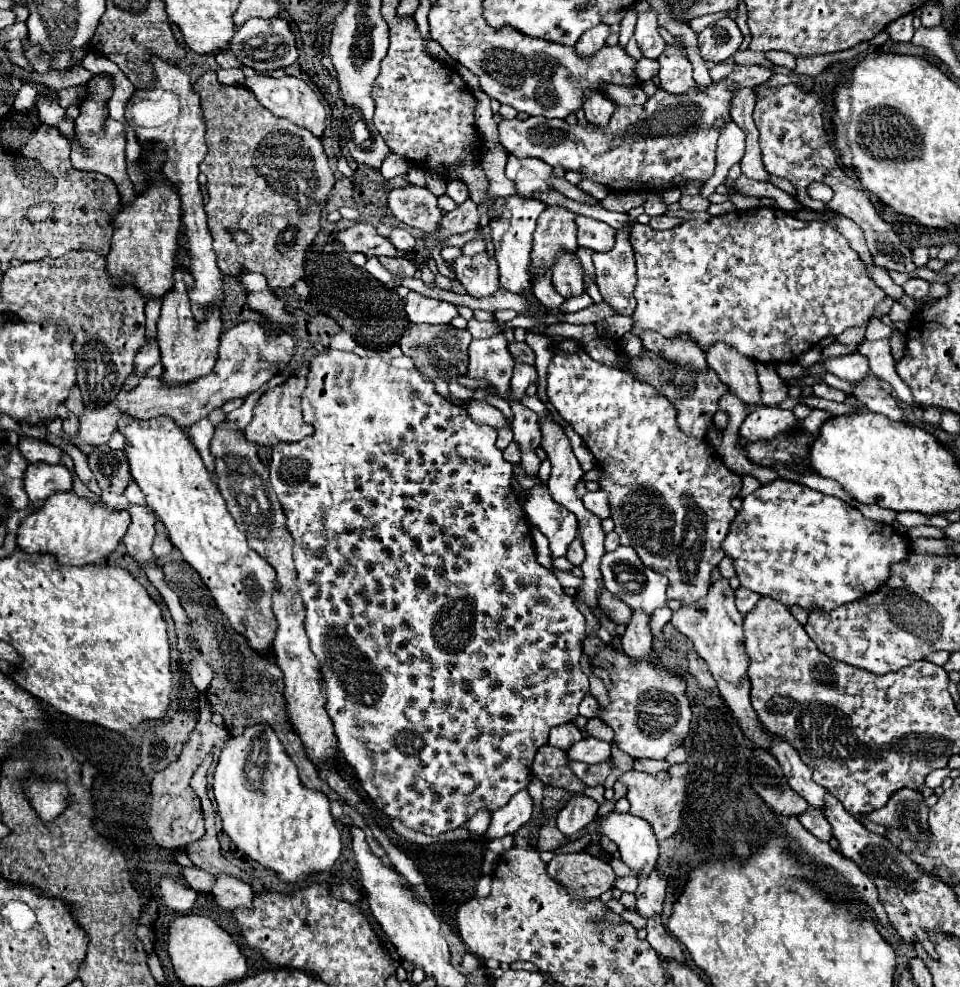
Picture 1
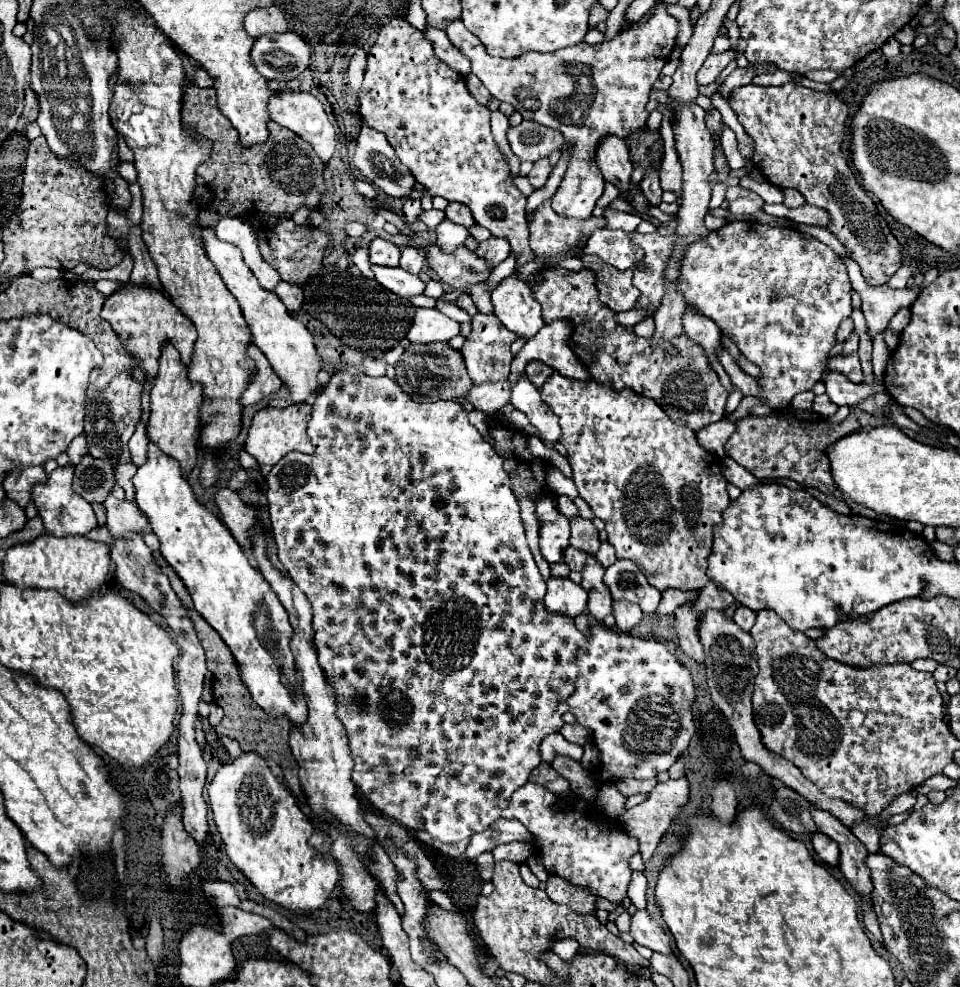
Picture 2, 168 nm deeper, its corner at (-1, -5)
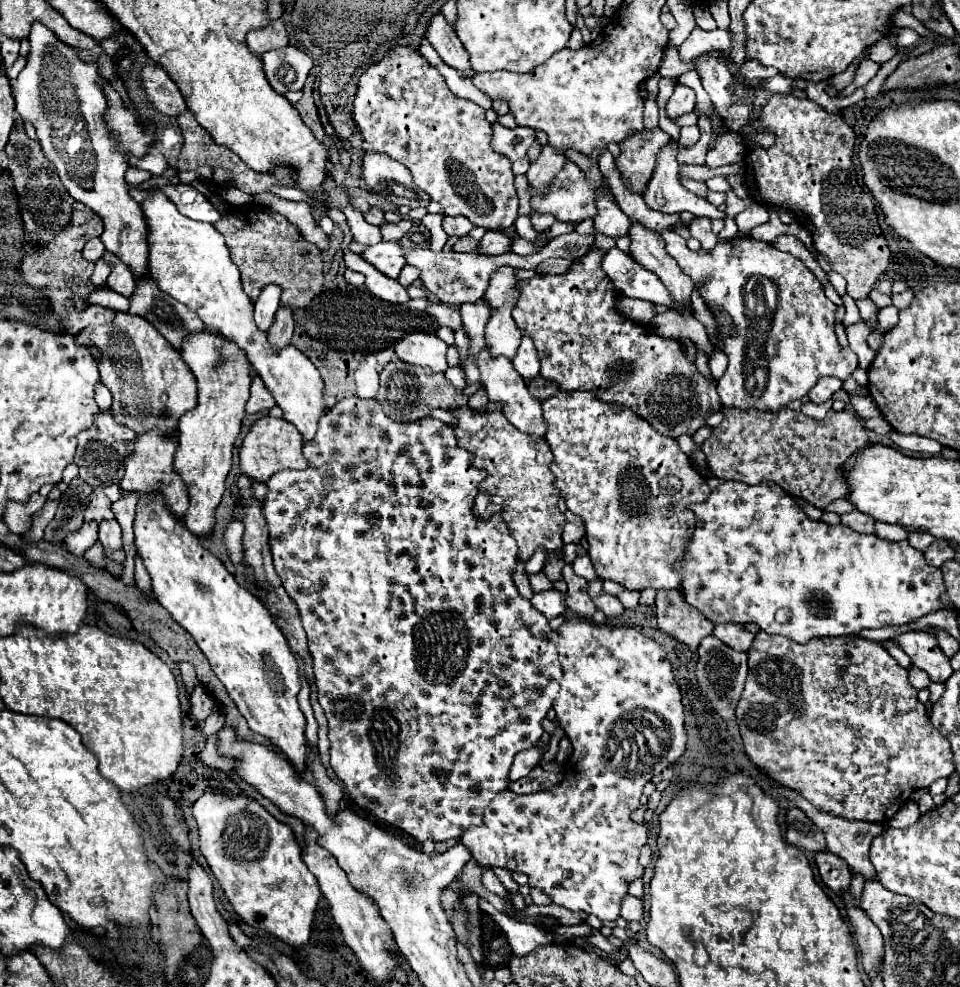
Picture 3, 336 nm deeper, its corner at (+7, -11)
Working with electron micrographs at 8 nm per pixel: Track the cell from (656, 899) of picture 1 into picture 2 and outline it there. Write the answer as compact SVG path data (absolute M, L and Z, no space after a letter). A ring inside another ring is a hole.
M646 909L636 911L636 915L632 917L630 935L634 937L634 943L638 943L642 947L648 947L648 949L652 949L656 953L672 955L668 935L660 929L660 925L654 919L650 919Z

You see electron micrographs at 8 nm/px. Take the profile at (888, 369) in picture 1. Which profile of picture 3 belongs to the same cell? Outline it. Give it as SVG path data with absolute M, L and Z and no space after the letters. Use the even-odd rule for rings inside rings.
M894 305L880 309L880 313L878 313L878 321L880 321L880 329L882 329L884 333L890 331L890 329L894 329L896 323L898 323L898 309L896 309Z

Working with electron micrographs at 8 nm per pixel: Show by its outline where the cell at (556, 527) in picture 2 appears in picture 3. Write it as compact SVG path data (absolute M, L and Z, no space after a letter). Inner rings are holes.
M538 547L536 553L534 553L534 555L528 559L528 563L526 563L526 573L528 573L528 575L540 573L540 571L544 569L546 559L548 559L548 551L546 551L544 547Z

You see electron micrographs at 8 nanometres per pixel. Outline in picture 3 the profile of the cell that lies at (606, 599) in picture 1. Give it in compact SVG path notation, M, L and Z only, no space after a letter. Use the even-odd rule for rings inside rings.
M570 565L564 567L562 571L564 575L564 581L568 585L568 599L566 599L566 605L576 613L580 615L582 619L592 619L592 615L596 613L596 607L588 595L588 581L584 577L578 577Z

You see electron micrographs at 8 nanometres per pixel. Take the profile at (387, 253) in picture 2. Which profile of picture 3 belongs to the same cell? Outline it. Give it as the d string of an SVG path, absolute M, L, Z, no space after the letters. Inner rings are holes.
M378 243L374 247L368 247L362 257L372 263L380 273L396 279L400 269L406 265L404 259L404 249L400 243Z

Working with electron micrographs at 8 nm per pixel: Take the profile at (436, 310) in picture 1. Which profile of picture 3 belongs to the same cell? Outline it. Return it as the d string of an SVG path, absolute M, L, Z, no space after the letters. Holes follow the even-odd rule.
M414 331L396 343L396 355L412 365L430 367L432 371L446 371L446 343L434 333Z

